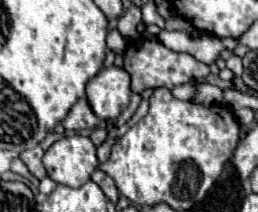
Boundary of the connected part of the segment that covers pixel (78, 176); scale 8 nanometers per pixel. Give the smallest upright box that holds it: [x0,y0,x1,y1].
[42,136,98,188]

